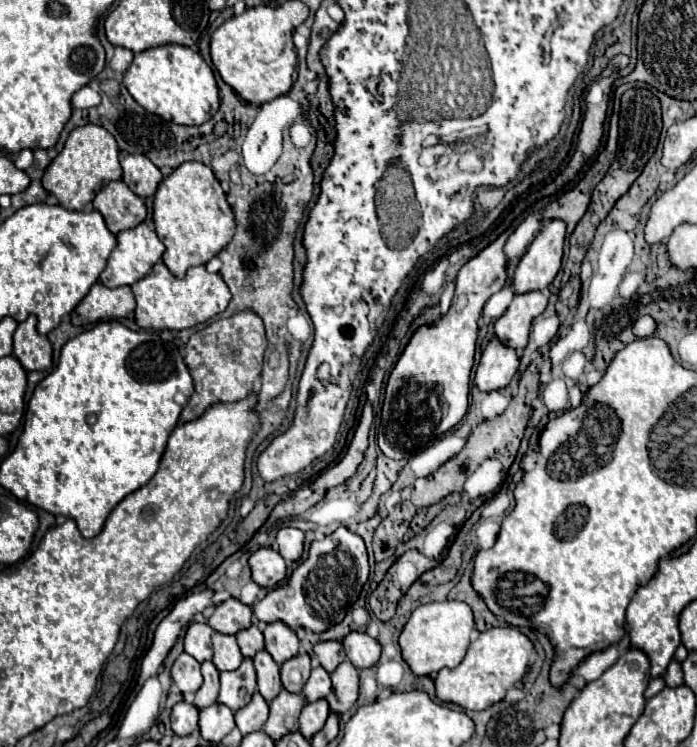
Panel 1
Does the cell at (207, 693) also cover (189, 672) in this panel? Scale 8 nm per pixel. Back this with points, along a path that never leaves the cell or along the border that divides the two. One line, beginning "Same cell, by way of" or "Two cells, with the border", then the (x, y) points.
Two cells, with the border (195, 693), (197, 693), (197, 690), (201, 688), (204, 682), (204, 678), (200, 669), (200, 663)

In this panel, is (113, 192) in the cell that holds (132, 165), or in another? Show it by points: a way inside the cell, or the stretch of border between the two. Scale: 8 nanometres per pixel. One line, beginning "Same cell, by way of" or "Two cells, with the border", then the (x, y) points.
Two cells, with the border (122, 179), (137, 196), (144, 199)

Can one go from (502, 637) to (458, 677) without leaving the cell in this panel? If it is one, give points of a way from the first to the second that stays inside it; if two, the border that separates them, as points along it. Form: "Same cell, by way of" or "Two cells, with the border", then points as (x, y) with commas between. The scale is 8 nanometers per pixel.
Same cell, by way of (492, 658)

